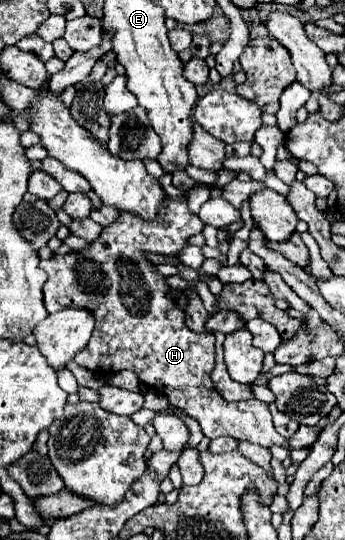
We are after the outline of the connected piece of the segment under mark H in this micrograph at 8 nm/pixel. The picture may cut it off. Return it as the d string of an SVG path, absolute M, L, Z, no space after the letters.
M166 199L164 207L158 213L160 219L154 221L142 221L140 217L134 217L132 213L122 211L118 221L110 227L104 227L98 241L90 245L88 251L72 251L68 255L52 255L46 261L40 261L40 267L46 271L48 279L44 283L44 303L48 313L55 313L64 309L64 305L88 309L94 315L98 315L98 327L94 329L88 345L74 357L74 361L80 367L86 367L94 373L116 373L122 369L134 371L140 381L148 387L154 387L162 391L170 405L180 407L190 417L194 417L202 433L210 439L228 435L238 441L250 441L260 447L282 447L282 437L276 433L272 425L272 417L268 411L268 405L258 399L248 401L226 401L210 381L210 373L214 369L214 335L212 333L194 333L184 323L184 311L168 297L168 287L164 283L164 277L158 275L152 269L152 263L146 261L144 253L162 253L176 257L178 251L186 247L188 237L202 231L204 223L188 211L186 199L172 201Z

